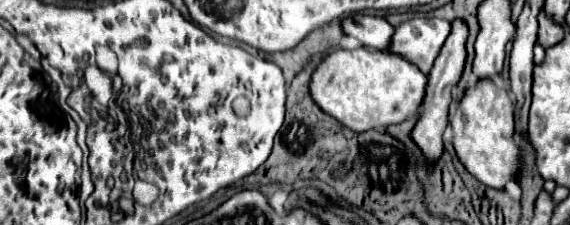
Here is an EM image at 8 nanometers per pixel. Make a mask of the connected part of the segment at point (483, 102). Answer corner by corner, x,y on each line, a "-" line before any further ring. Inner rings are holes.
478,80
472,88
466,88
448,124
454,132
454,150
474,178
490,188
504,188
514,180
520,158
520,136
514,134
514,102
504,88
498,88
494,80

